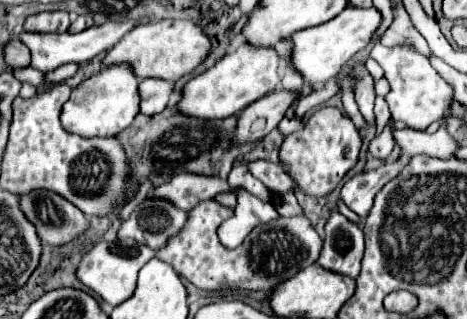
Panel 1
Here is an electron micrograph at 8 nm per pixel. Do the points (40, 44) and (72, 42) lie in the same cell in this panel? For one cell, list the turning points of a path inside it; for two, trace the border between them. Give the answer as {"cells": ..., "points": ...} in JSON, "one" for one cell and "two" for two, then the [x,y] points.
{"cells":"one","points":[[56,48]]}

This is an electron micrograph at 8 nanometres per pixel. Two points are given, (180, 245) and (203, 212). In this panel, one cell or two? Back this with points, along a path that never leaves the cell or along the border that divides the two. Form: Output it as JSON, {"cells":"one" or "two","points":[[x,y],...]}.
{"cells":"one","points":[[190,229]]}

